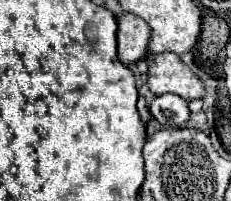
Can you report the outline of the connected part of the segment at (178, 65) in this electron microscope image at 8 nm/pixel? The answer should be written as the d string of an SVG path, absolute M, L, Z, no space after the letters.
M148 54L148 88L152 94L178 94L184 100L204 96L204 84L176 54Z

